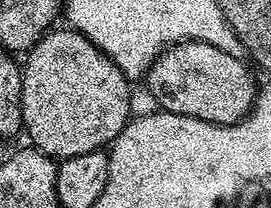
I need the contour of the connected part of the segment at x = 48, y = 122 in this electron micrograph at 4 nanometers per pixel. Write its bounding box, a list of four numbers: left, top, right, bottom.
[22,28,130,160]

